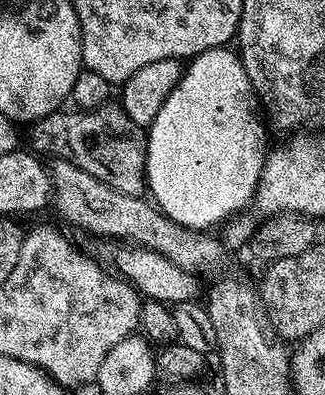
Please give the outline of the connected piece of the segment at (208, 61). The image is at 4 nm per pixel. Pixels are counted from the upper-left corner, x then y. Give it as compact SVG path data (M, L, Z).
M232 48L208 49L192 58L163 107L159 107L159 115L147 127L145 184L152 204L176 225L196 231L212 230L212 225L224 226L226 221L248 210L267 156L264 124L257 92L251 87L251 79L247 79L247 71L243 71L240 56Z

